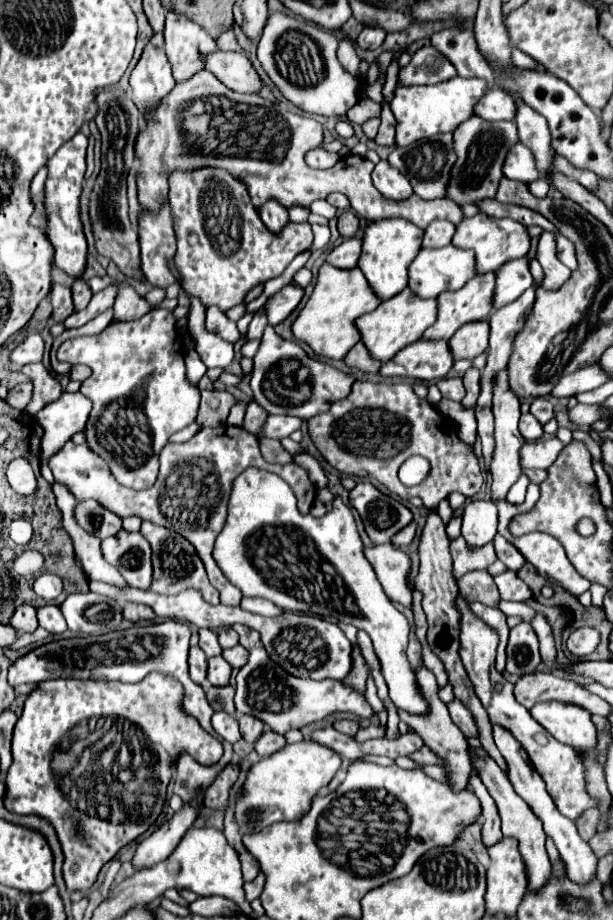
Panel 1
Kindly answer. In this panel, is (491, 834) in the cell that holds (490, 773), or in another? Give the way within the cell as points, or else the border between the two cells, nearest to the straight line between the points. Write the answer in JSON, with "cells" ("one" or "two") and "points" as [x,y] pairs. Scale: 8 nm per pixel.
{"cells":"two","points":[[475,772],[482,779],[484,786],[486,786],[498,807],[500,818],[502,818],[503,837]]}

